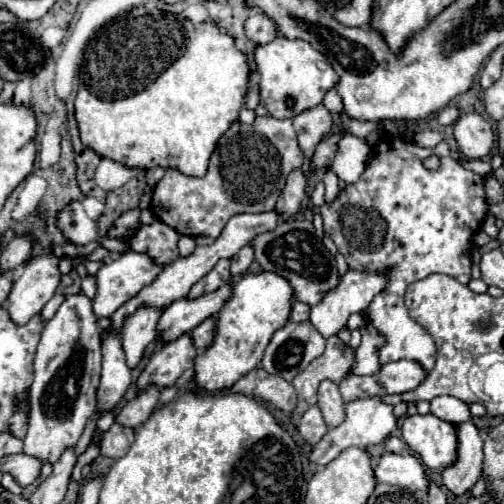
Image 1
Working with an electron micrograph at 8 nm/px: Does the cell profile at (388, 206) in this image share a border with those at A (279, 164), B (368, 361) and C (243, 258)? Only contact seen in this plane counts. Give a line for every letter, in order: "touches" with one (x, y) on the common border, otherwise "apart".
A: apart
B: touches (380, 334)
C: apart

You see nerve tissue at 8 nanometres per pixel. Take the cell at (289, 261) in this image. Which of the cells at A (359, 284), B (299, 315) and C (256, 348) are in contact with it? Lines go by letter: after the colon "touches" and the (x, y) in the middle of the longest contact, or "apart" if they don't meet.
A: touches (328, 291)
B: touches (304, 302)
C: touches (284, 278)

